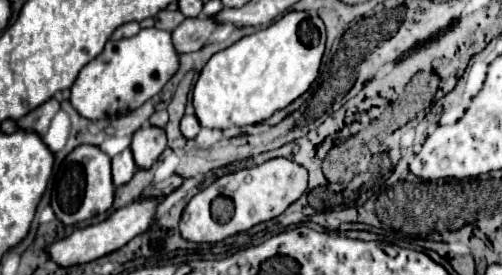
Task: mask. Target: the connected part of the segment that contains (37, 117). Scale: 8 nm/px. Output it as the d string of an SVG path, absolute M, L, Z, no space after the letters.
M48 99L46 103L42 103L40 107L36 107L34 111L30 111L28 115L24 115L18 123L22 129L32 129L40 135L44 135L48 131L50 119L54 117L54 113L60 109L60 101L58 99Z

